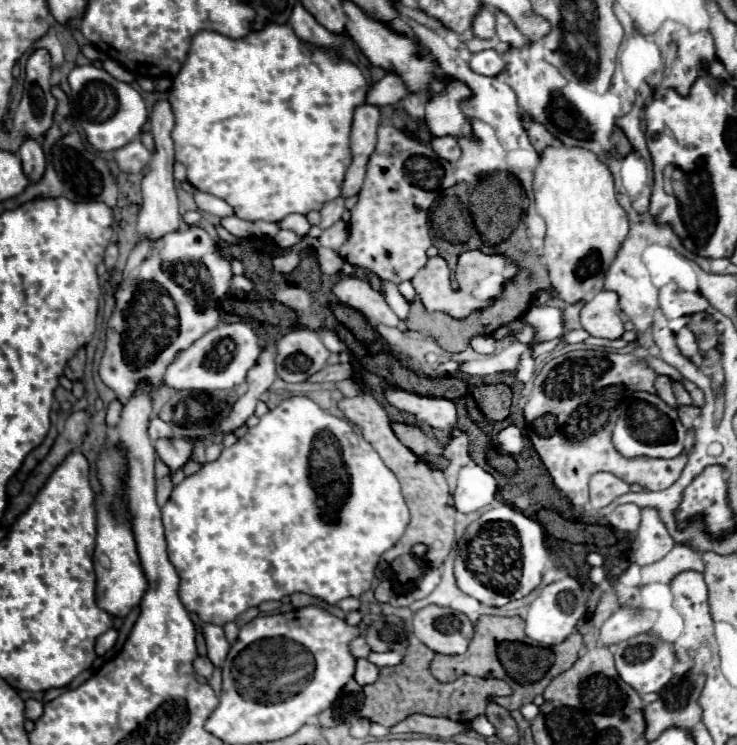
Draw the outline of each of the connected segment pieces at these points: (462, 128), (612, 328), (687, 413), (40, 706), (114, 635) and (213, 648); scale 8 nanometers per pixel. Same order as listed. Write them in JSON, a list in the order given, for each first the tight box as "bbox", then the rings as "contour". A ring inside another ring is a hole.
[{"bbox":[426,81,470,137],"contour":[[[446,81],[446,87],[438,95],[430,95],[426,101],[426,123],[434,137],[466,135],[470,137],[470,117],[462,111],[462,101],[470,95],[468,87],[460,81]]]},{"bbox":[580,289,624,337],"contour":[[[600,289],[598,293],[594,293],[594,297],[582,305],[580,323],[594,337],[622,337],[624,323],[620,319],[618,295],[608,289]]]},{"bbox":[678,405,700,433],"contour":[[[688,405],[688,407],[680,407],[678,409],[678,415],[680,415],[680,421],[682,421],[682,425],[688,429],[688,433],[694,429],[694,419],[696,417],[700,417],[700,409],[698,407],[694,407],[694,405]]]},{"bbox":[26,699,44,721],"contour":[[[28,699],[28,701],[26,701],[26,717],[28,717],[30,721],[36,721],[36,719],[40,719],[42,711],[44,711],[44,703],[40,703],[40,701],[34,701],[34,699]]]},{"bbox":[96,629,118,655],"contour":[[[108,629],[104,635],[100,635],[100,639],[96,639],[96,653],[98,655],[108,653],[114,647],[116,639],[118,639],[118,631],[116,629]]]},{"bbox":[204,625,228,667],"contour":[[[204,625],[204,637],[208,647],[208,657],[216,667],[222,667],[226,655],[228,655],[228,641],[224,637],[224,629],[220,625]]]}]

